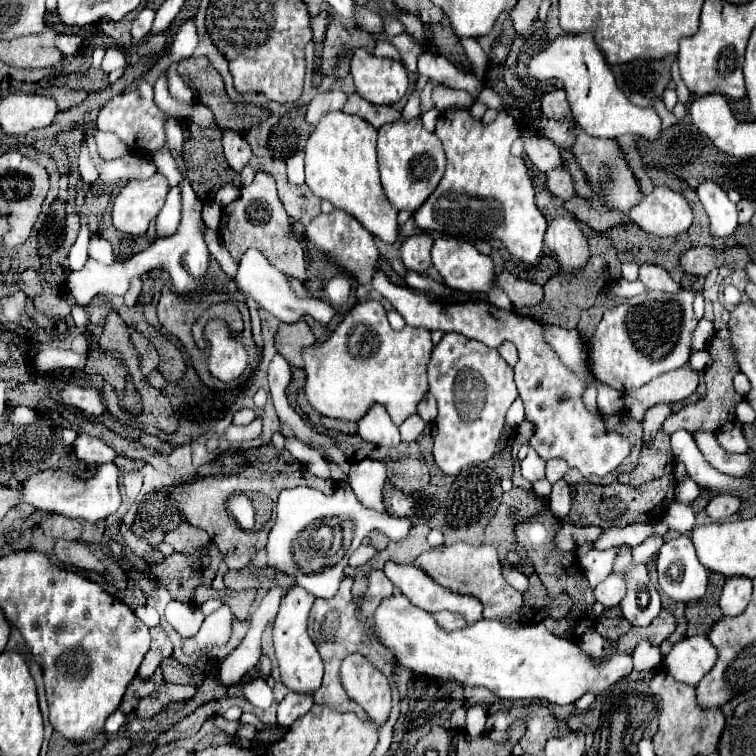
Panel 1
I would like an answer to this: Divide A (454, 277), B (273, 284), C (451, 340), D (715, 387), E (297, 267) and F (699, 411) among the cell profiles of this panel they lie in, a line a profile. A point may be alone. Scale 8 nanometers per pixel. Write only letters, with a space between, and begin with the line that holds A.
A
B
C
D F
E

